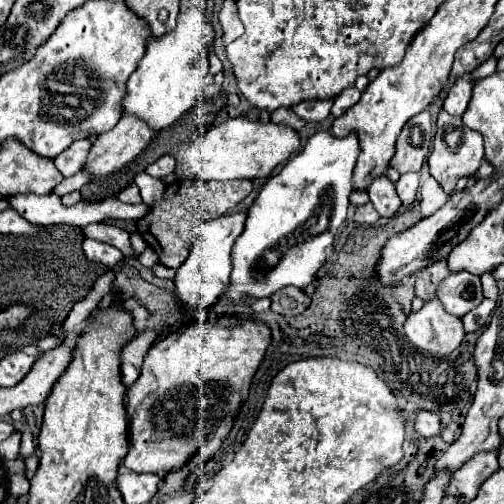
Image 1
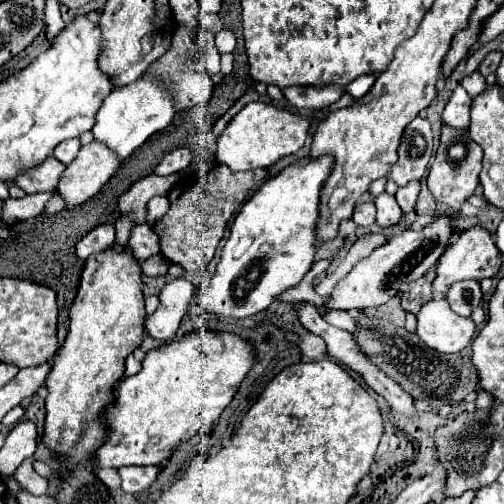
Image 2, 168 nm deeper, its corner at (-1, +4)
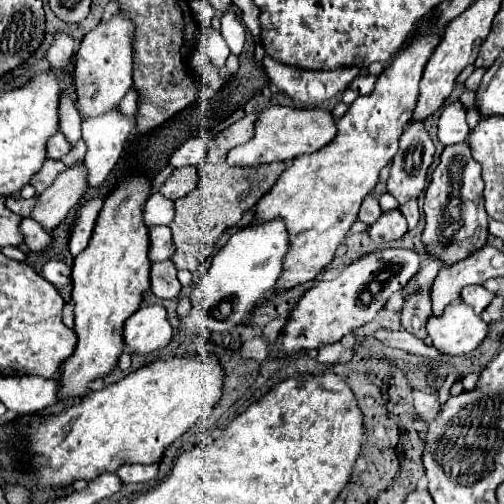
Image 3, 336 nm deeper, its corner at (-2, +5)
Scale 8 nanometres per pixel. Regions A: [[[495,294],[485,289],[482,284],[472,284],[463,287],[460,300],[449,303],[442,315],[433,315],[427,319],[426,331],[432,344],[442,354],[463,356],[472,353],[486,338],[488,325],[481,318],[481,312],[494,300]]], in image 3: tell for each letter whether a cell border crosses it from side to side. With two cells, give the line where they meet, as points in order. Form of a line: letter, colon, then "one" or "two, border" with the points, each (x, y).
A: two, border (460, 300), (470, 307), (480, 316)

